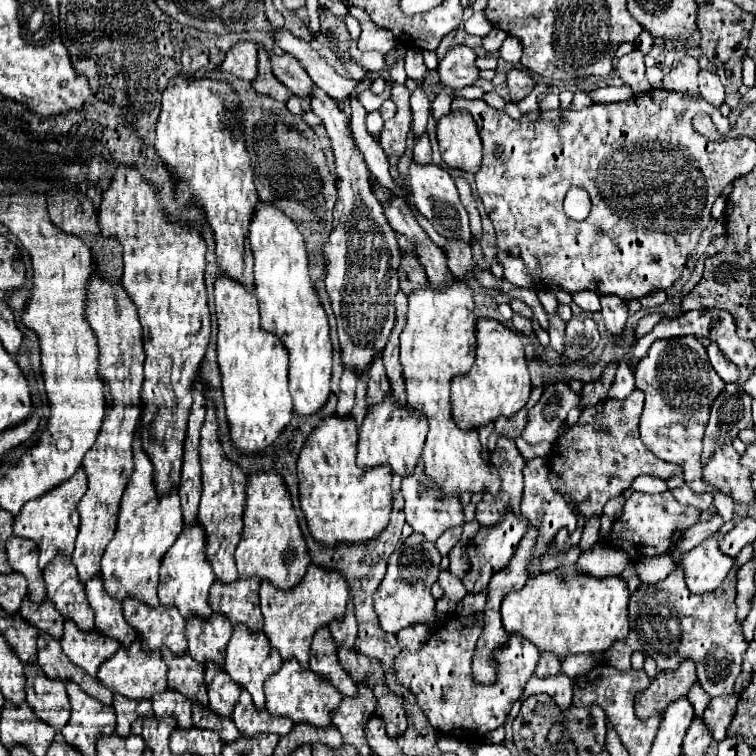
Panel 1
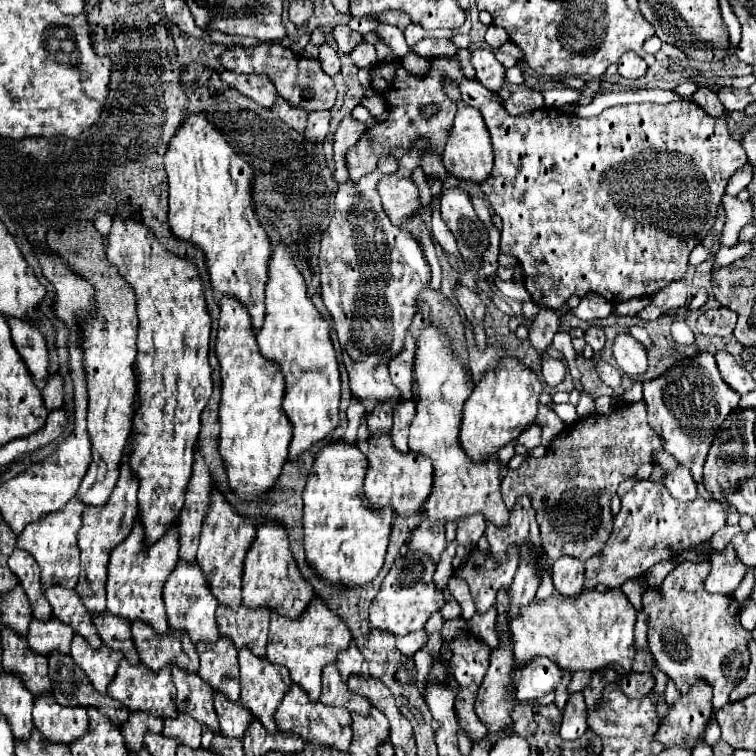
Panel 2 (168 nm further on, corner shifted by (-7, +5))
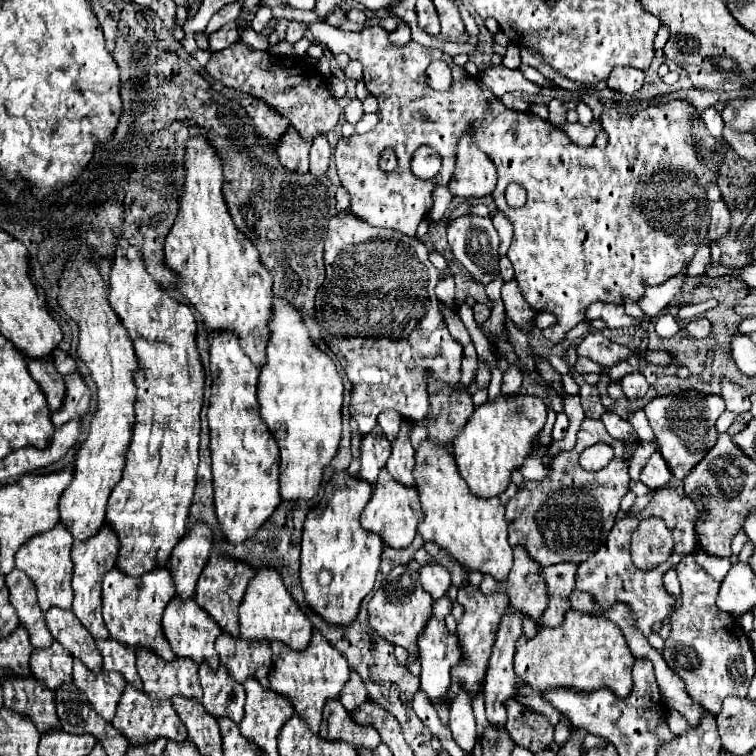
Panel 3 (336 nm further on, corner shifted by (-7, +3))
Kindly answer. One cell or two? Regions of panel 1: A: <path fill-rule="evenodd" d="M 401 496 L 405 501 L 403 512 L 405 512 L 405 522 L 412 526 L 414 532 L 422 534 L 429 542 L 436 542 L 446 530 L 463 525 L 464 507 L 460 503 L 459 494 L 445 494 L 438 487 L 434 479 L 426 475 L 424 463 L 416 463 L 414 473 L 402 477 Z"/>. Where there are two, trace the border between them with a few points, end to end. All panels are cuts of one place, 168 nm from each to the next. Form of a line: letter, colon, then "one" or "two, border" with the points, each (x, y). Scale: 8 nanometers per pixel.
A: one

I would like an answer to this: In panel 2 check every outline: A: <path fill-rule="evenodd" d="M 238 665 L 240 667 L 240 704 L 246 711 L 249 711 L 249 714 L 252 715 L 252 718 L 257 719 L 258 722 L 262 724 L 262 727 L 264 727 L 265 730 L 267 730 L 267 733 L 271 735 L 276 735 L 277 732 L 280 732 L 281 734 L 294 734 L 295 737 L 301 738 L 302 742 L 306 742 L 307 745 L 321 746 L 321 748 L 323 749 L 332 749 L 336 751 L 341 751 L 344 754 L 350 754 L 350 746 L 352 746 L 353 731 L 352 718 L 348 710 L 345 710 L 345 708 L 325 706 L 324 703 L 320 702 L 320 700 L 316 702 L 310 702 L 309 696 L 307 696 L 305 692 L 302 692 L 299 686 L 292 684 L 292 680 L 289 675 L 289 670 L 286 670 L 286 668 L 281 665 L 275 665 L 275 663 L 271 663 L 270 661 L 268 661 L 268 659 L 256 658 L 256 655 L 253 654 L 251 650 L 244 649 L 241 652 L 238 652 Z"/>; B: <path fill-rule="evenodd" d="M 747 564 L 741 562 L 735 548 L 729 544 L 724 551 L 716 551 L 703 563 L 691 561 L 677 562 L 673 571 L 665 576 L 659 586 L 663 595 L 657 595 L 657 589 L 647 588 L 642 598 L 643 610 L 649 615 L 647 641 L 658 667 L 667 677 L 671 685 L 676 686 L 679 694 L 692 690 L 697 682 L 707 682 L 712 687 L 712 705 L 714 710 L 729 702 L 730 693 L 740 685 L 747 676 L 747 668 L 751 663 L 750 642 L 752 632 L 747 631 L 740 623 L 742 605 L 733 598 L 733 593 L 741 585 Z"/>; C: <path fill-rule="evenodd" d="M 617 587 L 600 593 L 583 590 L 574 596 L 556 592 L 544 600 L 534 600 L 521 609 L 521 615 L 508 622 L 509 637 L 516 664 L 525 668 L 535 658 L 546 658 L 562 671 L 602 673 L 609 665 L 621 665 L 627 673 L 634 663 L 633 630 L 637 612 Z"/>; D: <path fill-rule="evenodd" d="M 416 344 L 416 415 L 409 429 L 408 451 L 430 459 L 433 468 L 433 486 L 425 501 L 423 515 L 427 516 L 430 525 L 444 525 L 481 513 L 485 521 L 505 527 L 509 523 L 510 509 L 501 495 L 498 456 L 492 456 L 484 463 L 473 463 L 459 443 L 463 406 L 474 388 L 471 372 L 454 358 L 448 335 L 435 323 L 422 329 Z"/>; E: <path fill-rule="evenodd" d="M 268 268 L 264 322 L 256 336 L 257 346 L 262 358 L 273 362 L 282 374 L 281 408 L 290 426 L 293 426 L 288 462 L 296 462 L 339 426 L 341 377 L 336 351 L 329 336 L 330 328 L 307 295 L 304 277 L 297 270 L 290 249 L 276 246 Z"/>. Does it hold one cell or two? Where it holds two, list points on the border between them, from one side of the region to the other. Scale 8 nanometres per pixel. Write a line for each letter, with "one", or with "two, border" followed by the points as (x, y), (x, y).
A: two, border (292, 684), (276, 708), (273, 716), (278, 731)
B: two, border (707, 559), (709, 572), (703, 581), (704, 588), (711, 593), (732, 596)
C: one
D: one
E: one

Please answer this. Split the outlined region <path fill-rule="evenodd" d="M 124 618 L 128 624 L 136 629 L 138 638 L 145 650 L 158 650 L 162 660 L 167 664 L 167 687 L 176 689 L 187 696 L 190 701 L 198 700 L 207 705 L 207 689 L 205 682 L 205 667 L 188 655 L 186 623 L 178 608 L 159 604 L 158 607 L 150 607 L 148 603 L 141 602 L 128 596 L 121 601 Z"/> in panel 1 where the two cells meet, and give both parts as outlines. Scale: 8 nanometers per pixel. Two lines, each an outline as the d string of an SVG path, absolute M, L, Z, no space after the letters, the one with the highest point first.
M133 596L124 598L121 604L126 622L136 629L145 650L160 651L165 647L176 655L188 650L187 619L183 618L178 608L161 604L150 607Z
M163 647L159 652L167 664L167 687L181 692L190 701L198 700L201 704L207 705L209 699L203 663L194 660L188 655L188 651L176 655L169 648Z

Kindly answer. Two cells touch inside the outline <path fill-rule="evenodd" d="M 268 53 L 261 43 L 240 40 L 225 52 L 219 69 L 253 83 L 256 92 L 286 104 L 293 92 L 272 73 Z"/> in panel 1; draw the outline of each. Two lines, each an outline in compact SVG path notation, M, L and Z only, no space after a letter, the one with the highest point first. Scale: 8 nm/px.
M240 40L225 52L219 69L233 74L235 77L253 83L257 75L257 42L254 40Z
M257 43L257 50L257 75L253 81L256 92L275 98L278 102L286 104L286 101L288 101L293 92L272 73L269 52L266 51L261 43Z

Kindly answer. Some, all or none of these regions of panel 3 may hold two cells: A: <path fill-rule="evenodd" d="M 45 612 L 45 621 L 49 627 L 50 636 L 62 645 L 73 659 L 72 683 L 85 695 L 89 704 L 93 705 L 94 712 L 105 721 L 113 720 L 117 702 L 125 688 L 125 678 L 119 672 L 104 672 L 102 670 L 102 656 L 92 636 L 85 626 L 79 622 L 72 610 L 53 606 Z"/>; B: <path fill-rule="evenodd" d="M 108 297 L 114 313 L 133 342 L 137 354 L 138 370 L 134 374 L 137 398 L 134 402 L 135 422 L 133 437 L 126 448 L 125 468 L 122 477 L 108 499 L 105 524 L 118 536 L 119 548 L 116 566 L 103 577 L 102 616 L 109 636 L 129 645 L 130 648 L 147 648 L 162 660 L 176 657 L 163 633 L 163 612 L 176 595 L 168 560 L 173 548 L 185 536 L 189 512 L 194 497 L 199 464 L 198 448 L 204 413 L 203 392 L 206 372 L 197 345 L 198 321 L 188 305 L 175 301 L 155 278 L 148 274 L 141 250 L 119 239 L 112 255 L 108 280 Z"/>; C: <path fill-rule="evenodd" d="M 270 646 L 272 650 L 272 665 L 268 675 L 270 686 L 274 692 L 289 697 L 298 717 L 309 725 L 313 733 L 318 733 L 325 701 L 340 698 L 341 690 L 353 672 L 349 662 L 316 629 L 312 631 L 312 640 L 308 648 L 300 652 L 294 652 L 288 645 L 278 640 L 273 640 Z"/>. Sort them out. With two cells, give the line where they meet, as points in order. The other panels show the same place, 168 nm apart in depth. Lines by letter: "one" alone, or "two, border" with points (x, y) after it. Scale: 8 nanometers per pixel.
A: two, border (74, 658), (77, 657), (93, 672), (102, 671)
B: two, border (167, 564), (155, 565), (140, 576), (131, 576), (116, 566)
C: one

